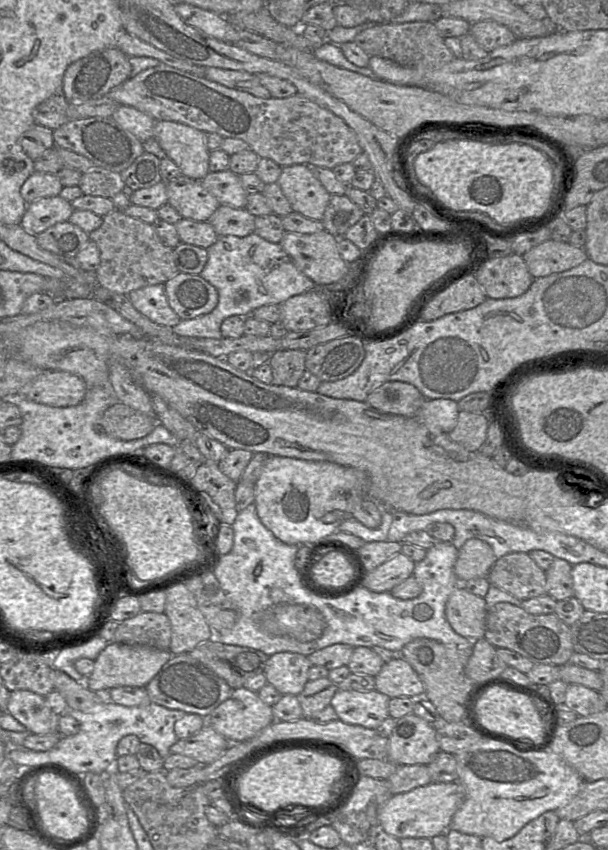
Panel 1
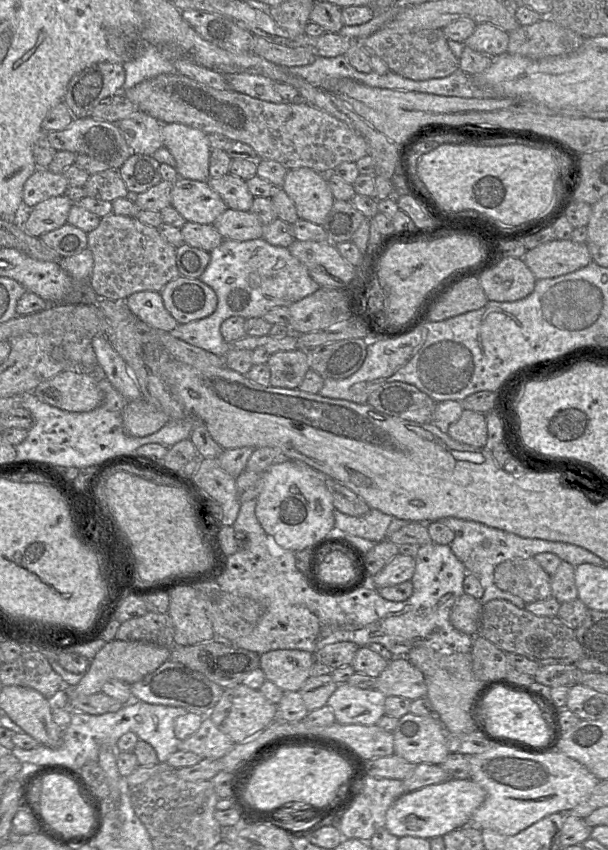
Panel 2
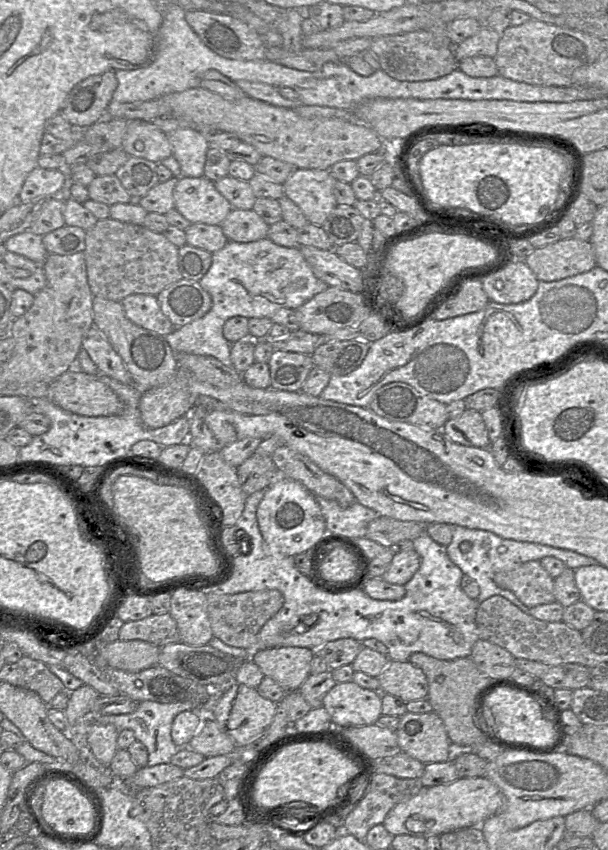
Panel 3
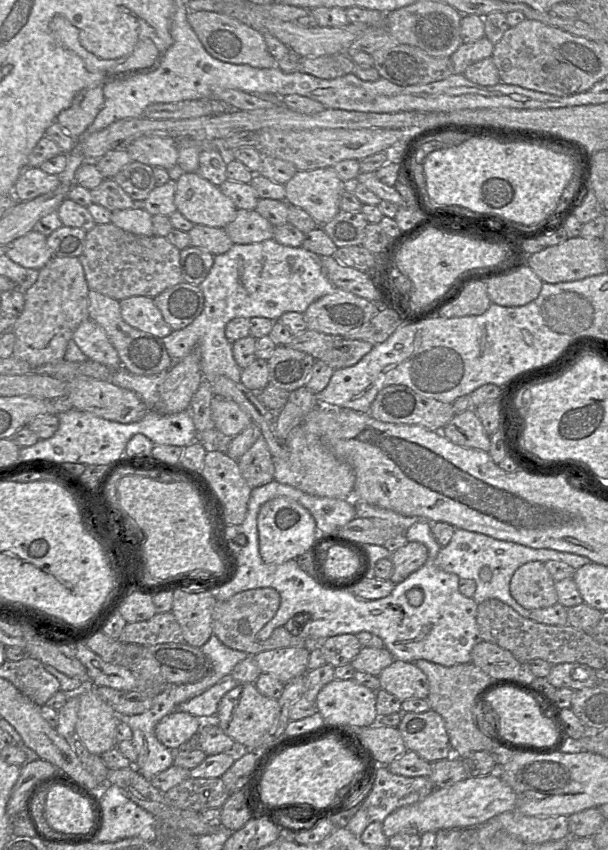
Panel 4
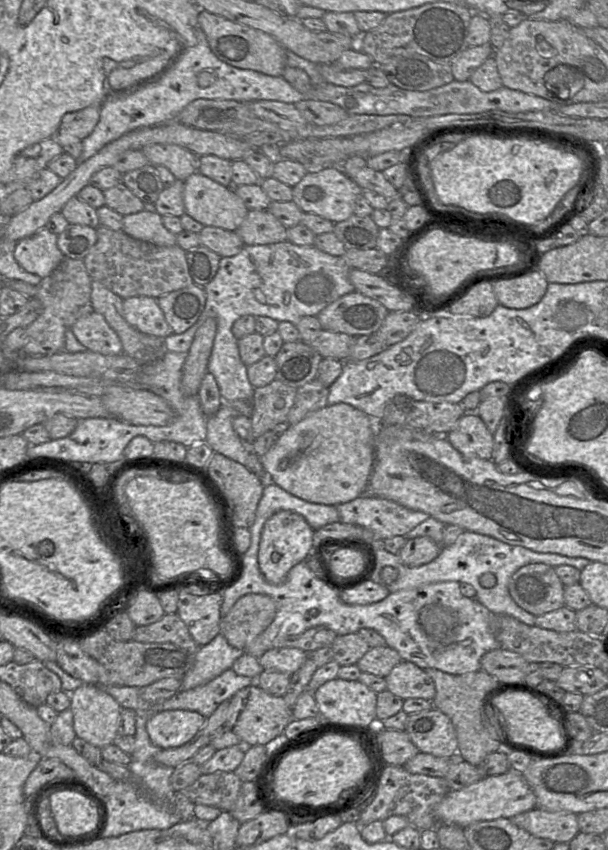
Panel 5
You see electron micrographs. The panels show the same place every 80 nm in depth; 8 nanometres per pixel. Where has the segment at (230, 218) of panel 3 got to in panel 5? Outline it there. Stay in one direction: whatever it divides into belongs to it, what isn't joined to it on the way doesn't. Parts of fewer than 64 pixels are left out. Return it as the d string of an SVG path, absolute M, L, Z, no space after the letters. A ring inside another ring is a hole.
M250 210L235 232L247 246L287 241L287 229L268 210Z

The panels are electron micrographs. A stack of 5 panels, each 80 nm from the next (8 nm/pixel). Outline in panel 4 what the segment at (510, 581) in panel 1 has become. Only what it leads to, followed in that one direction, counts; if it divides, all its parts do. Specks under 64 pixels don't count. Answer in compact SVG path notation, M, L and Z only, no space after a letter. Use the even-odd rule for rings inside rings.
M531 561L516 570L510 582L512 597L524 608L535 610L558 603L555 581L545 562Z

